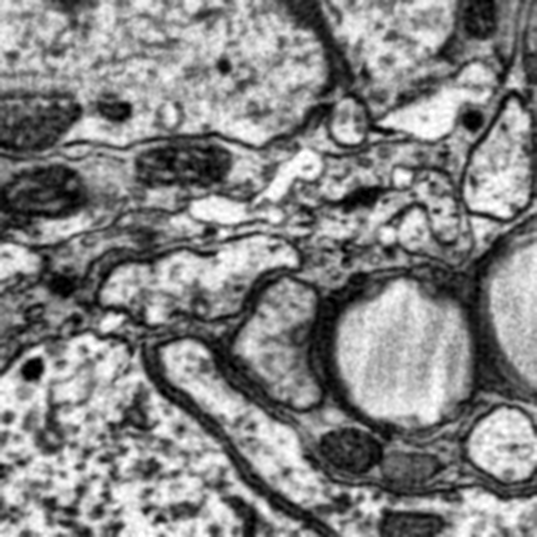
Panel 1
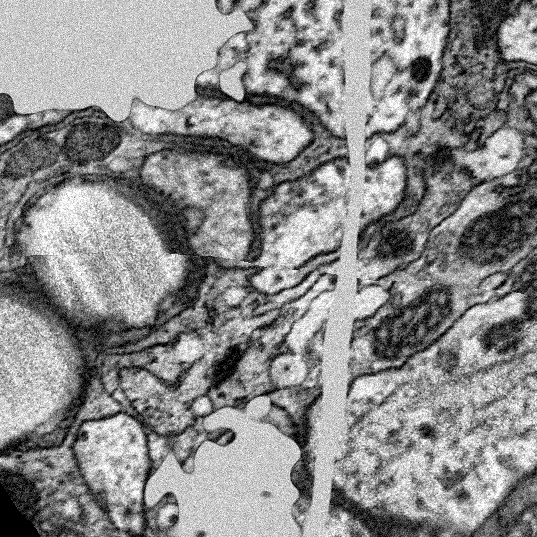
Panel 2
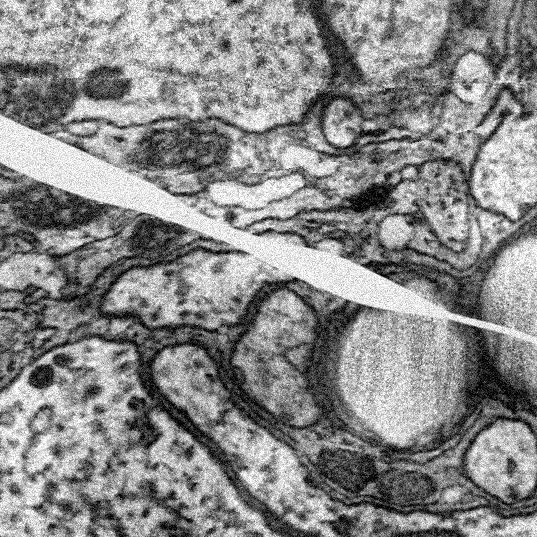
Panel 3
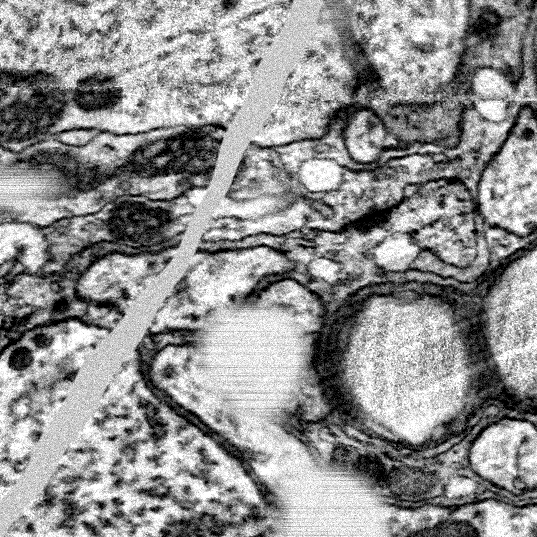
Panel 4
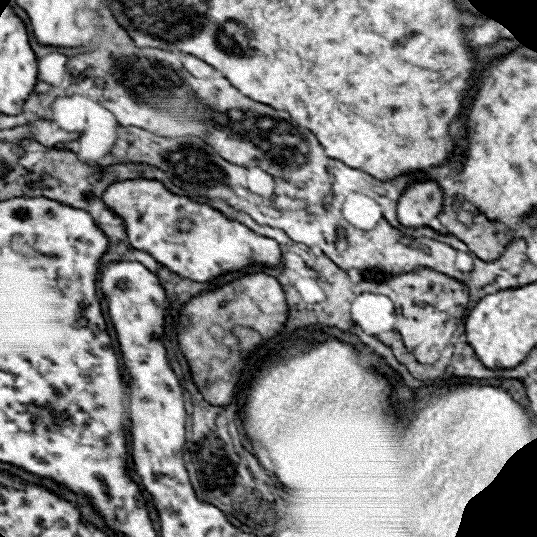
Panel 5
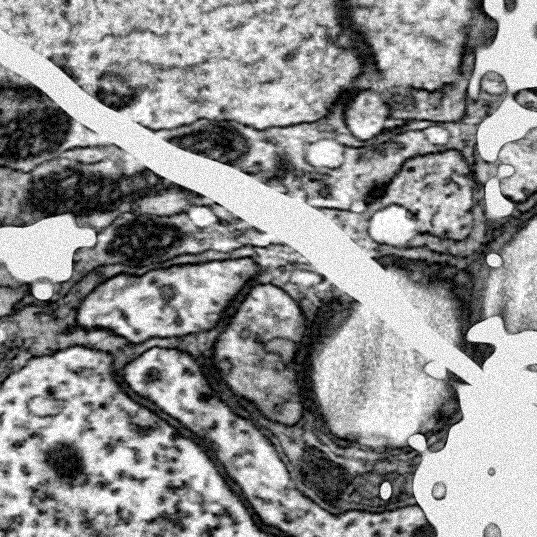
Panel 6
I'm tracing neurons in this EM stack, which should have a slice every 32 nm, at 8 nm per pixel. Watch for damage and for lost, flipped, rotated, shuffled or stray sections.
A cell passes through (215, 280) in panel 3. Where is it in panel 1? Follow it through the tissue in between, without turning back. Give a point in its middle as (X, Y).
(160, 294)

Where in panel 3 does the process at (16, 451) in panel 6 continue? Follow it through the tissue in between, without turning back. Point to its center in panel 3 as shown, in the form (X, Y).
(116, 507)

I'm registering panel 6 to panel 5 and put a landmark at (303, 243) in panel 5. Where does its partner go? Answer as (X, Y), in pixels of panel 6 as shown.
(271, 243)

